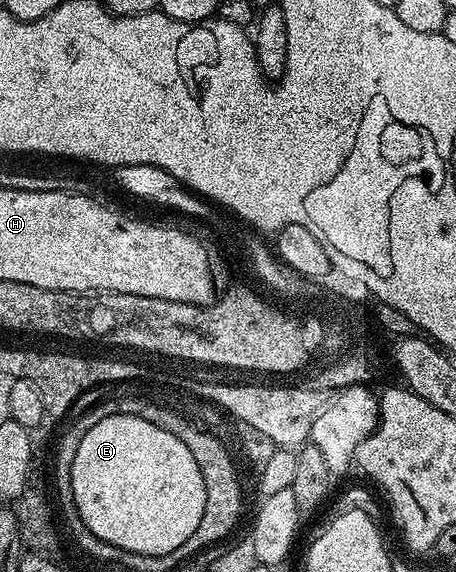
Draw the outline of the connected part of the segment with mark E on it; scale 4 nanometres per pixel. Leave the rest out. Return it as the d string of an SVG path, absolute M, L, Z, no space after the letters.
M134 412L107 414L104 418L96 417L94 421L93 428L89 428L89 432L86 432L77 447L71 470L72 496L85 528L101 541L115 545L118 551L128 549L129 552L141 552L146 556L161 556L180 547L196 531L205 512L205 480L201 480L201 472L197 468L197 460L193 460L193 452L189 452L187 445L177 436L173 436L173 432L161 428L156 422L139 418Z

